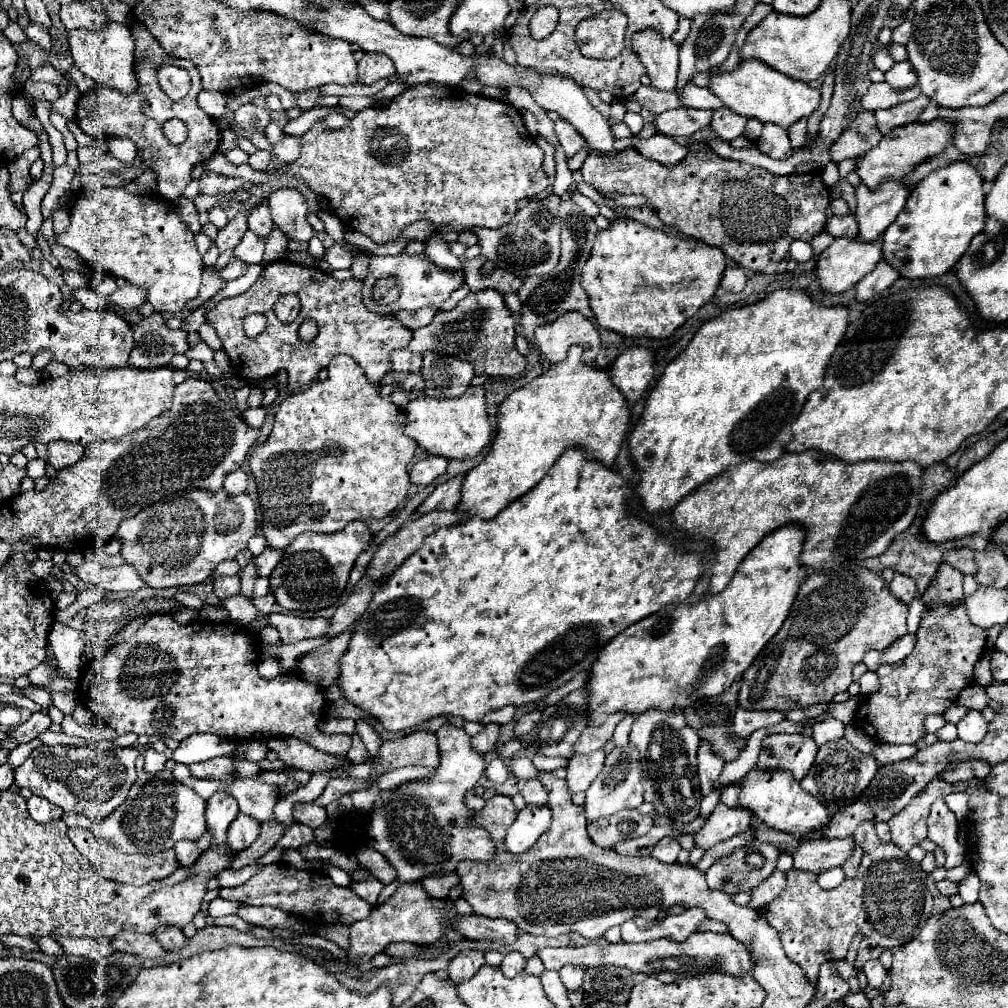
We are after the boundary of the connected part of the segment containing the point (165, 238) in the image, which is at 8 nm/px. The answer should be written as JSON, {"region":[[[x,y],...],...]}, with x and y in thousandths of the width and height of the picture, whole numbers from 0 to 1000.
{"region":[[[122,186],[80,189],[68,205],[70,221],[55,239],[72,247],[92,269],[108,270],[142,285],[154,311],[176,311],[195,295],[201,259],[191,231],[174,211],[174,205],[156,195],[130,193]]]}

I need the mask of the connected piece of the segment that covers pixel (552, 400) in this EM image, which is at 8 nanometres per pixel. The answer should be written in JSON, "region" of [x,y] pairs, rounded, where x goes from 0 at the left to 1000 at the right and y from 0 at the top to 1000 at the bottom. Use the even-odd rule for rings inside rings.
{"region":[[[574,342],[564,346],[564,352],[555,362],[549,362],[541,372],[529,376],[525,382],[511,386],[493,406],[493,430],[487,439],[487,445],[483,453],[461,469],[459,481],[457,481],[457,497],[453,501],[453,507],[459,509],[457,517],[465,517],[469,513],[481,513],[489,515],[497,505],[501,505],[511,495],[525,489],[549,463],[549,459],[557,453],[559,447],[564,443],[578,445],[588,457],[594,457],[602,463],[608,461],[614,443],[618,439],[618,434],[622,430],[624,422],[624,406],[622,398],[610,386],[610,382],[604,376],[602,366],[592,366],[588,362],[578,362],[574,358],[578,346]]]}

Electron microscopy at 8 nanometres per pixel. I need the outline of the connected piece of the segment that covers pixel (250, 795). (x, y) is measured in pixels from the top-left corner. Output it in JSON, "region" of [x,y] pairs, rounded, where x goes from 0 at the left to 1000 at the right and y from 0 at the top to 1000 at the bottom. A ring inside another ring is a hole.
{"region":[[[255,771],[249,773],[235,773],[225,787],[229,787],[241,809],[253,811],[257,816],[269,813],[271,809],[271,801],[275,799],[277,791],[273,791],[273,783],[269,783],[269,779],[257,775]]]}

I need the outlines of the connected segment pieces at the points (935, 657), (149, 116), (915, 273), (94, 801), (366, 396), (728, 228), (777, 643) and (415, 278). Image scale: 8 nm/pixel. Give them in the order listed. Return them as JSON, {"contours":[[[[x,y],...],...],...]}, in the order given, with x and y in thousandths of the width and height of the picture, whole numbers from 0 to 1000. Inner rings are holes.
{"contours":[[[[955,598],[947,602],[928,602],[924,604],[920,600],[920,606],[916,610],[916,616],[910,626],[910,638],[904,648],[904,652],[898,652],[892,660],[874,660],[868,668],[872,672],[872,686],[860,689],[846,713],[846,719],[852,721],[856,727],[866,731],[872,737],[882,739],[894,739],[894,737],[910,737],[918,729],[918,711],[924,707],[938,707],[939,701],[943,701],[949,693],[949,689],[965,678],[965,662],[973,654],[977,644],[977,624],[967,624],[963,616],[959,616],[959,608],[955,604]]],[[[134,23],[130,31],[132,31],[132,37],[136,43],[134,57],[138,57],[134,61],[136,80],[140,82],[138,92],[122,94],[122,92],[114,92],[114,88],[98,86],[90,92],[80,94],[80,98],[76,102],[76,124],[90,136],[128,136],[134,142],[136,150],[140,152],[142,160],[158,160],[158,162],[150,162],[150,168],[156,174],[158,191],[164,197],[174,199],[180,195],[186,182],[189,182],[191,166],[207,160],[215,152],[215,146],[219,142],[219,130],[217,130],[213,118],[209,114],[205,114],[201,108],[197,108],[197,104],[195,104],[195,92],[199,90],[199,78],[197,78],[197,70],[193,68],[193,64],[189,61],[174,59],[174,57],[162,53],[160,45],[154,41],[154,37],[150,37],[150,33],[146,33],[146,29],[140,23]],[[160,64],[176,64],[176,66],[188,70],[189,88],[180,100],[170,100],[160,90],[158,80],[156,80],[156,68]],[[170,116],[178,116],[188,128],[188,136],[182,144],[170,144],[162,134],[162,122]]],[[[949,160],[943,162],[922,176],[918,176],[902,193],[900,203],[894,207],[888,221],[876,231],[876,259],[880,259],[884,265],[892,269],[894,275],[900,277],[916,277],[916,275],[932,275],[945,267],[945,263],[953,257],[957,247],[961,245],[963,237],[973,231],[977,225],[977,191],[975,191],[975,180],[971,180],[971,172],[967,172],[967,166]]],[[[43,739],[37,751],[27,751],[21,761],[15,763],[15,777],[29,781],[33,789],[39,789],[64,807],[78,807],[90,814],[98,814],[112,807],[124,793],[134,777],[134,755],[138,745],[132,741],[116,741],[112,745],[92,745],[88,741],[74,739]]],[[[336,352],[336,354],[330,354],[326,364],[326,374],[322,378],[314,378],[311,380],[307,386],[299,388],[299,390],[291,390],[291,392],[285,392],[275,410],[273,410],[273,420],[271,420],[271,428],[267,432],[267,436],[261,439],[261,441],[255,441],[251,447],[249,447],[249,453],[247,453],[247,461],[249,461],[249,467],[251,467],[251,473],[255,477],[255,485],[257,485],[257,503],[259,503],[259,511],[261,511],[261,531],[265,533],[265,539],[273,545],[283,545],[285,541],[289,541],[293,537],[295,531],[303,529],[303,527],[311,527],[311,529],[334,529],[336,525],[340,525],[346,517],[372,517],[372,515],[380,515],[384,513],[386,509],[390,509],[398,499],[400,495],[404,493],[404,487],[408,483],[408,477],[406,477],[406,467],[404,467],[404,461],[412,449],[412,438],[408,438],[402,430],[400,430],[400,420],[402,420],[402,410],[388,398],[388,394],[380,394],[376,392],[376,384],[374,382],[368,382],[364,378],[364,374],[360,372],[360,368],[356,366],[356,362],[346,354],[346,352]]],[[[620,148],[618,152],[606,156],[606,160],[598,160],[598,156],[582,156],[576,166],[578,180],[588,184],[596,193],[610,195],[610,193],[640,193],[644,197],[642,203],[646,203],[656,219],[664,225],[670,225],[684,235],[697,239],[701,243],[715,245],[717,251],[729,259],[731,263],[745,267],[745,269],[757,269],[763,261],[773,261],[783,255],[783,243],[789,237],[805,239],[809,233],[813,233],[820,219],[820,205],[824,201],[822,188],[816,182],[814,174],[785,174],[785,176],[771,176],[755,166],[739,164],[727,158],[717,158],[707,150],[686,150],[682,156],[668,168],[658,166],[652,160],[640,158],[632,148]]],[[[854,561],[826,568],[807,568],[795,578],[777,622],[737,668],[733,701],[743,705],[781,705],[822,697],[830,688],[840,686],[840,682],[846,678],[844,666],[860,646],[880,644],[896,630],[900,630],[900,602],[894,596],[888,596],[876,572]]],[[[370,253],[366,259],[366,273],[360,279],[360,301],[366,309],[370,311],[378,311],[378,313],[386,313],[386,311],[394,311],[394,309],[414,309],[422,303],[432,303],[436,305],[441,297],[445,297],[447,289],[455,287],[459,283],[459,275],[455,275],[453,271],[441,271],[438,267],[432,267],[430,261],[418,257],[418,255],[406,255],[406,253],[392,253],[392,255],[374,255]],[[370,293],[396,293],[390,301],[376,301],[372,299]]]]}

